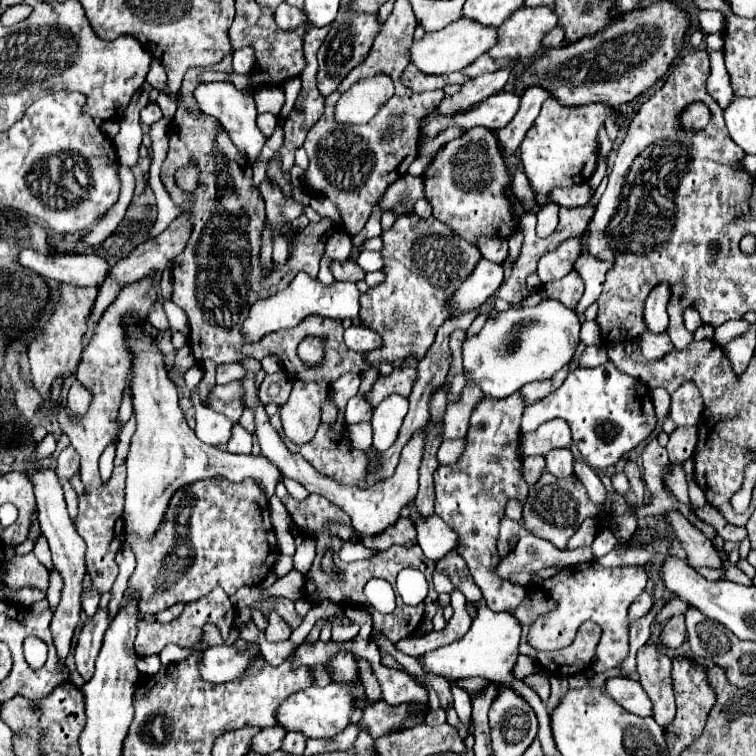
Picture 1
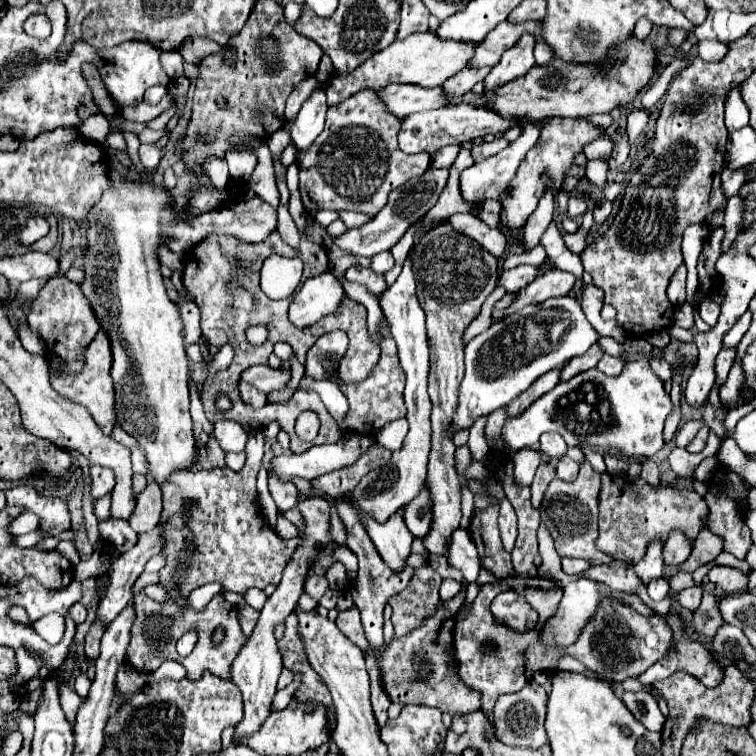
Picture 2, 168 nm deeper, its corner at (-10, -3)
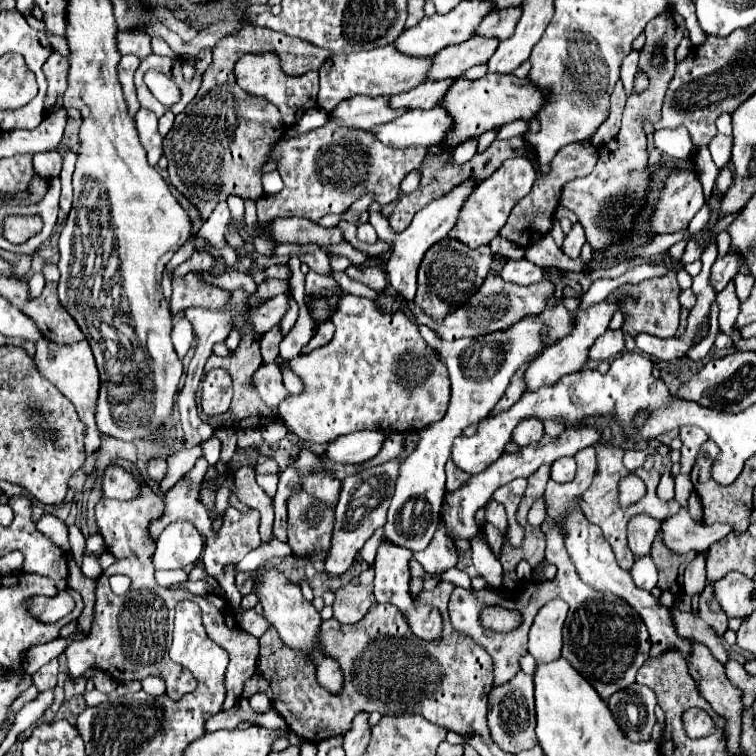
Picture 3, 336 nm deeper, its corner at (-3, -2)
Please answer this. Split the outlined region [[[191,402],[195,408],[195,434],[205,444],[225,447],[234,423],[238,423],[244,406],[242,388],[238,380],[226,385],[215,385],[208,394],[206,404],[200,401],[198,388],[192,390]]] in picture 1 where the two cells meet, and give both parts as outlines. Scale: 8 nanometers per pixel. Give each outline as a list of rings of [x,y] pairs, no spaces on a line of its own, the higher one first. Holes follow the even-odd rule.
[[[238,380],[227,383],[226,385],[215,385],[208,394],[206,407],[213,411],[225,415],[231,422],[238,423],[244,406],[241,402],[242,388]]]
[[[197,387],[192,390],[190,396],[196,411],[194,431],[197,434],[197,438],[205,444],[224,448],[234,424],[225,415],[221,415],[221,413],[210,409],[210,407],[206,407],[206,404],[202,404]]]

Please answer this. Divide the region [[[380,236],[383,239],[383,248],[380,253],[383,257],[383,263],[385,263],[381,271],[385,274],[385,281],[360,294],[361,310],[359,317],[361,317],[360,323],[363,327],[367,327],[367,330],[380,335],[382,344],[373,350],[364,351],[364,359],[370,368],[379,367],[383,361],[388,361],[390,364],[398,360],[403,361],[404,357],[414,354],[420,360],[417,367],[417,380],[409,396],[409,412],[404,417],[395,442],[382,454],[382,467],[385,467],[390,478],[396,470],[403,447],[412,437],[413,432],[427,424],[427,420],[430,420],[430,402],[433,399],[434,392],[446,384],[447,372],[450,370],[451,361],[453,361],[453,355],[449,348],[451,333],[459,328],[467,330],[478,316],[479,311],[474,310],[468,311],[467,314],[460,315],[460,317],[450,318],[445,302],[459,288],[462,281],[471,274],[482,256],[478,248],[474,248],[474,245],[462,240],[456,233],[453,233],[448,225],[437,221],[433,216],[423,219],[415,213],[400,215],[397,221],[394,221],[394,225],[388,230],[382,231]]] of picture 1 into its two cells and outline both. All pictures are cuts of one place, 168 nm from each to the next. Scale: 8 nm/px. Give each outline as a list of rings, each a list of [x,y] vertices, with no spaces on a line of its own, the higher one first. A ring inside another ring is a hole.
[[[415,213],[400,215],[397,221],[394,221],[394,225],[382,231],[380,236],[383,239],[380,253],[385,263],[381,271],[385,274],[385,281],[360,294],[360,323],[363,327],[367,327],[367,330],[380,335],[382,342],[375,349],[364,351],[365,362],[368,362],[370,368],[379,367],[383,361],[388,361],[390,364],[398,360],[403,361],[404,357],[414,354],[419,360],[423,359],[434,343],[439,327],[450,318],[445,305],[446,299],[459,288],[462,281],[471,274],[475,265],[482,259],[478,248],[462,240],[448,225],[437,221],[433,216],[423,219]]]
[[[478,310],[468,311],[467,314],[460,315],[460,317],[448,318],[445,323],[439,327],[434,343],[431,344],[431,347],[429,347],[429,350],[427,350],[427,353],[425,353],[423,359],[420,359],[417,367],[417,380],[412,389],[412,393],[409,396],[409,412],[404,417],[404,421],[400,428],[400,432],[397,434],[395,442],[392,443],[391,447],[386,449],[386,451],[382,454],[382,467],[385,467],[385,471],[389,473],[389,478],[394,474],[403,447],[405,447],[409,439],[412,437],[413,432],[420,429],[420,427],[424,426],[424,424],[427,424],[427,420],[430,420],[430,402],[431,399],[433,399],[434,392],[439,390],[442,385],[446,384],[447,372],[450,370],[449,368],[452,364],[451,361],[453,361],[453,355],[451,354],[452,352],[449,348],[451,333],[453,333],[455,329],[459,328],[467,330],[478,316],[478,312]]]

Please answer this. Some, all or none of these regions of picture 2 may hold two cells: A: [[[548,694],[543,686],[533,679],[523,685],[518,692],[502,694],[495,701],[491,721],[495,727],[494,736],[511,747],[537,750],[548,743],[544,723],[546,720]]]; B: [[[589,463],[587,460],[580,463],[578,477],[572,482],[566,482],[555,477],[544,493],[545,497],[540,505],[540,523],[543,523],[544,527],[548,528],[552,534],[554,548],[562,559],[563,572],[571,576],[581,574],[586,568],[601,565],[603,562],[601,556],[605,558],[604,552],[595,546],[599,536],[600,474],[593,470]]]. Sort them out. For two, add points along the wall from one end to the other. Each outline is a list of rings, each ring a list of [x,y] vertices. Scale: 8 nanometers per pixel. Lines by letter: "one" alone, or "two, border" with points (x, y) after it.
A: one
B: two, border (561, 558), (565, 556), (580, 558), (585, 560), (590, 566)

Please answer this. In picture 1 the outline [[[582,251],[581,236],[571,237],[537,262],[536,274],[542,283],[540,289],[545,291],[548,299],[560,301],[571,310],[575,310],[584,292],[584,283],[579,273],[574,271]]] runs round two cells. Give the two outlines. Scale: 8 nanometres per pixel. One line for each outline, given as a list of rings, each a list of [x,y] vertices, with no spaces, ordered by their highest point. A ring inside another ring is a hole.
[[[581,236],[571,237],[563,241],[554,251],[545,253],[537,262],[536,274],[539,275],[542,284],[565,277],[574,270],[575,262],[583,251],[583,239]]]
[[[571,270],[565,277],[542,284],[548,299],[560,301],[564,307],[575,310],[584,292],[584,283],[577,271]]]

